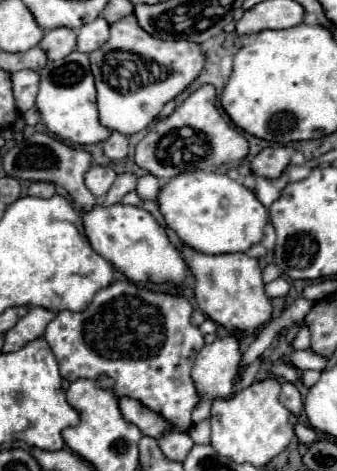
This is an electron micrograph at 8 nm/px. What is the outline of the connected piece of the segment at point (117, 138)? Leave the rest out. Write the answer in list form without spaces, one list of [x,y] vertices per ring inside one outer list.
[[[113,131],[111,137],[103,145],[103,151],[105,151],[105,155],[109,159],[115,159],[115,161],[125,159],[127,157],[127,151],[129,151],[129,139],[123,133]]]

